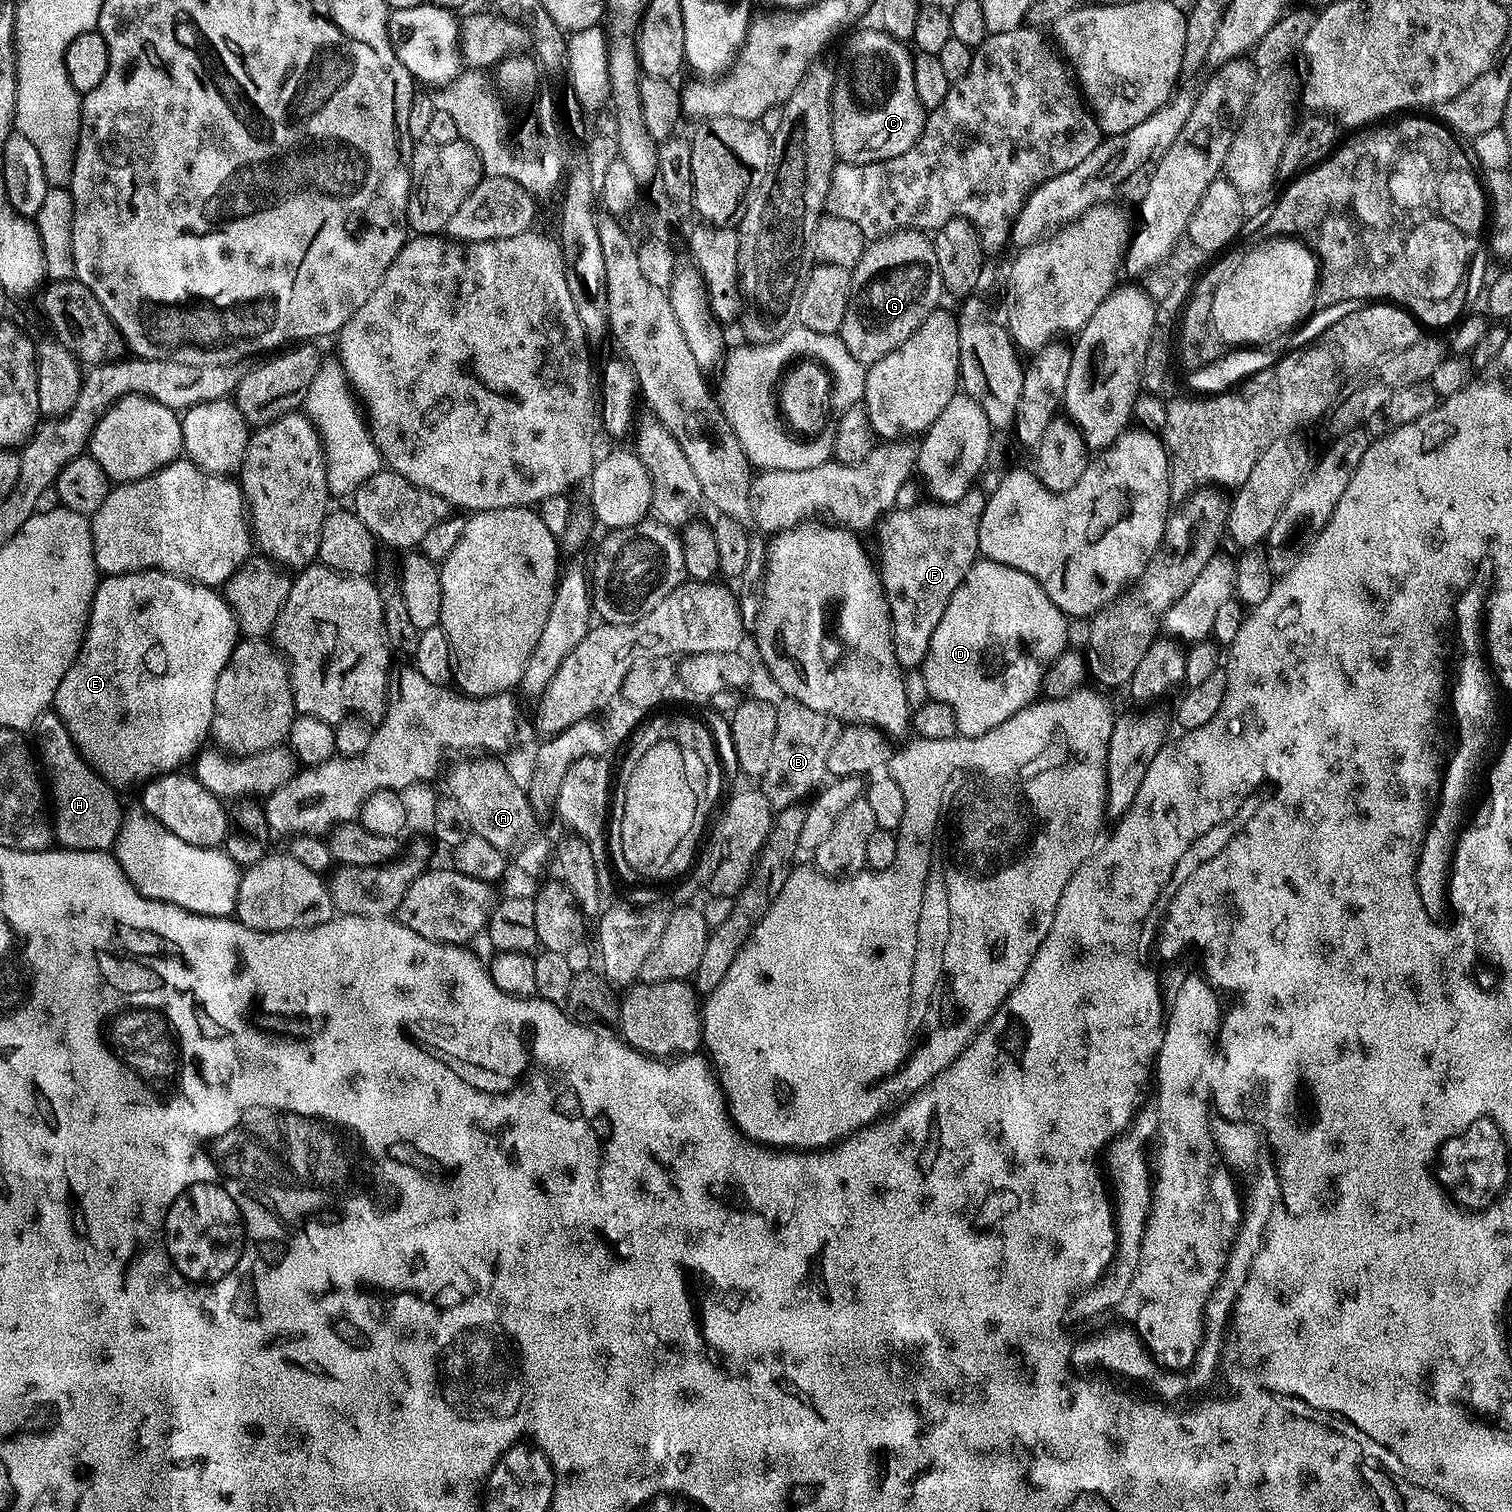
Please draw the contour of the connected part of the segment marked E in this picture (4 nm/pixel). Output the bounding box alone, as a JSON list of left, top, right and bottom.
[52,572,241,790]

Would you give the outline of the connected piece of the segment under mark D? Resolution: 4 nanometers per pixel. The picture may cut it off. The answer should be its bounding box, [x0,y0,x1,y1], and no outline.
[922,559,1069,736]

